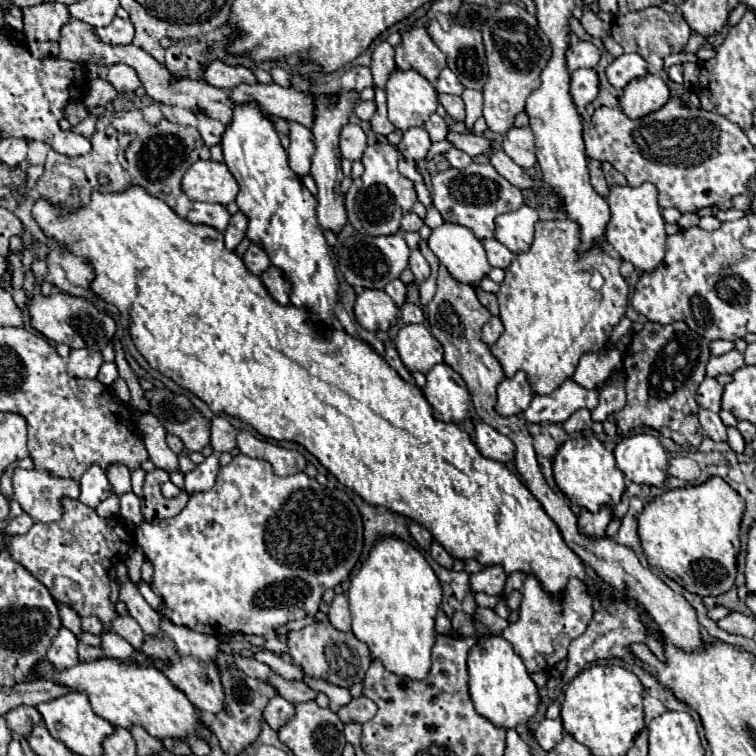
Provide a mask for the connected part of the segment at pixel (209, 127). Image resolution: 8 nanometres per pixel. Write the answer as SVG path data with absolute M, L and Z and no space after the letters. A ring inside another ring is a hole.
M195 112L197 116L197 130L203 138L203 142L207 146L213 146L213 144L219 144L221 142L221 134L225 132L225 126L219 122L219 120L213 120L209 118L205 112Z

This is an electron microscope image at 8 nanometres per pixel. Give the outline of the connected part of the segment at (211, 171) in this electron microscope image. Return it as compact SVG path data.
M197 160L183 176L183 192L189 196L189 200L217 202L227 206L235 200L239 184L225 162Z

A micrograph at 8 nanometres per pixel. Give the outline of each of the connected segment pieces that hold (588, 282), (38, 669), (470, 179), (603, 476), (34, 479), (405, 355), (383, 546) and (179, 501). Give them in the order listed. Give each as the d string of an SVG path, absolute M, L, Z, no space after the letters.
M539 220L535 224L535 240L527 252L515 256L511 266L505 270L505 280L497 292L501 322L505 326L499 340L491 346L493 356L499 360L505 376L513 376L523 370L529 376L531 388L535 394L553 392L563 380L571 378L579 356L601 348L609 340L613 328L625 316L629 284L621 276L621 260L607 254L599 244L593 244L589 250L579 252L579 228L577 222L565 220Z
M47 656L39 658L31 672L31 680L51 680L59 686L67 686L71 690L83 692L93 712L105 718L107 722L123 728L131 726L143 726L153 738L185 738L195 730L195 724L201 722L199 710L187 700L187 696L177 690L167 676L153 666L141 666L137 662L123 662L117 658L99 658L93 662L77 662L75 666L69 666L65 670L57 670Z
M469 164L463 170L449 168L445 172L435 174L431 184L431 198L443 220L471 228L479 240L493 238L493 220L497 214L513 212L523 206L521 190L503 176L499 176L491 164Z
M577 436L559 446L553 458L553 476L559 490L577 506L597 512L601 506L615 506L625 490L623 472L617 468L613 454L593 436Z
M15 468L11 474L13 494L23 512L27 512L33 522L57 522L61 520L63 498L79 498L79 482L55 476L47 470L25 470Z
M405 324L395 338L395 348L411 372L427 374L435 364L443 362L443 346L423 324Z
M381 536L375 546L369 550L365 562L351 578L347 592L351 616L353 616L353 634L365 642L371 654L385 664L393 674L409 676L409 678L425 678L431 668L431 648L435 644L435 614L441 604L441 586L439 580L423 558L423 554L411 546L409 542L397 536Z
M153 470L145 476L143 492L141 492L141 512L145 514L147 522L161 522L165 518L177 516L187 500L189 494L179 494L175 498L163 498L161 496L161 486L169 480L169 474L165 470Z

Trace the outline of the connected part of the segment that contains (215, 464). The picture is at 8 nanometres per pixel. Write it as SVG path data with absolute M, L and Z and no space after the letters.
M215 454L207 456L201 464L195 466L195 470L185 474L185 490L193 494L193 492L203 492L203 490L213 488L219 470L221 470L219 458Z

